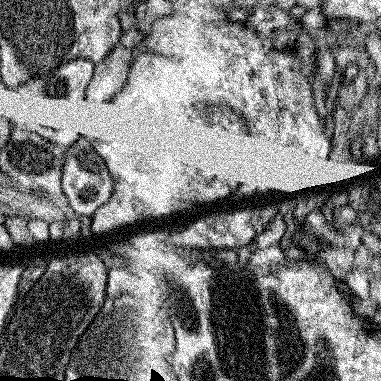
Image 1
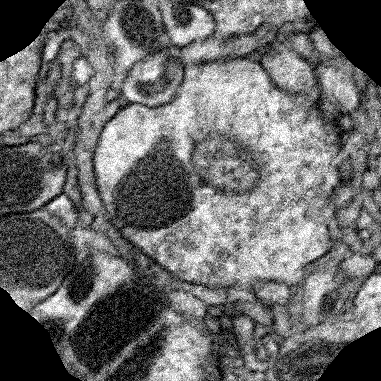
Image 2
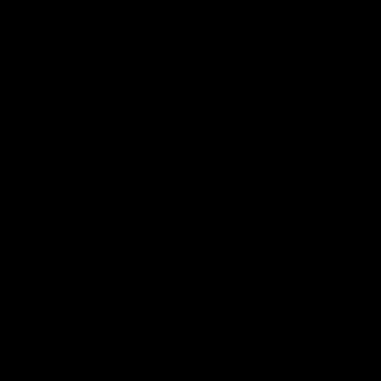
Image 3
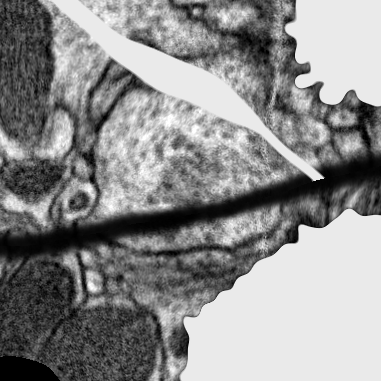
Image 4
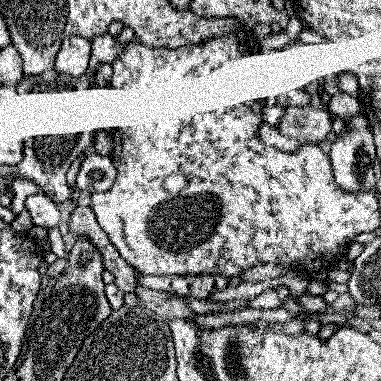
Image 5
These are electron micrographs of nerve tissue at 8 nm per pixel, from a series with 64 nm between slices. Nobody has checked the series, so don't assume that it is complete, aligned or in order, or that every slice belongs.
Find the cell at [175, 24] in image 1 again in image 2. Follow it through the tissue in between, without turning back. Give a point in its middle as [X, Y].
[288, 71]

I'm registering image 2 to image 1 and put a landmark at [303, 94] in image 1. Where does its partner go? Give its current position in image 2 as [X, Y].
[325, 210]

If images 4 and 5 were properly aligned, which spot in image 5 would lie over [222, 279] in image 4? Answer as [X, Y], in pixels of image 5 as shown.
[222, 308]

